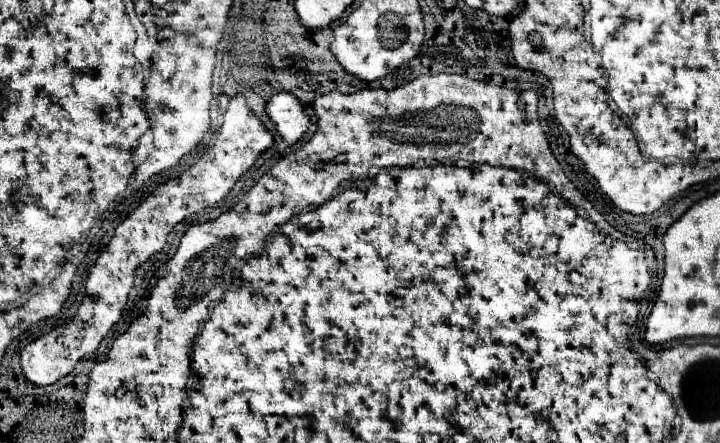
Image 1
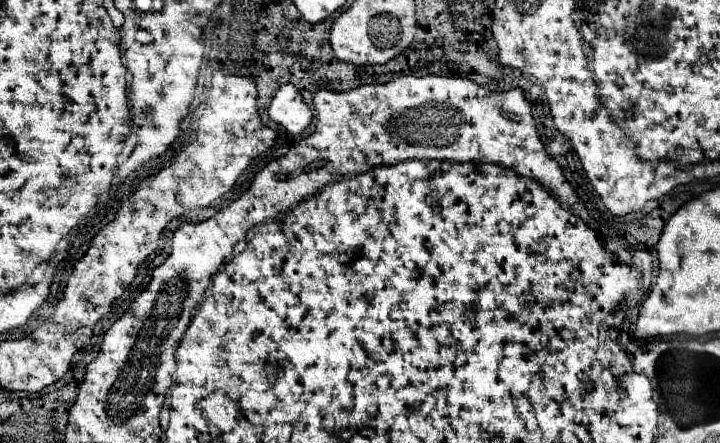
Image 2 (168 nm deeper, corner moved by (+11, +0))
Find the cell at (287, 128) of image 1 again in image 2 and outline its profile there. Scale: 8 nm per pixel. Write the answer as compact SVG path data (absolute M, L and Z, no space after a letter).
M282 85L270 103L270 119L288 133L298 135L312 123L312 109L304 103L294 85Z

